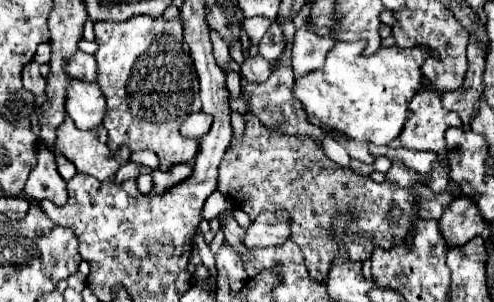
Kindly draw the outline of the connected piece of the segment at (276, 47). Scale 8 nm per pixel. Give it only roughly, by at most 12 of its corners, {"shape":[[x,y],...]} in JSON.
{"shape":[[274,26],[260,40],[258,54],[276,60],[284,50],[280,26]]}

